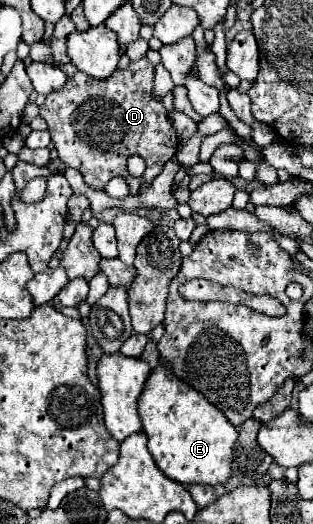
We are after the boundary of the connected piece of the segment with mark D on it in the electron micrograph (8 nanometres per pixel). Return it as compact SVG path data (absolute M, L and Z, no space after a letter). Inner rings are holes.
M147 59L133 61L129 63L127 69L117 69L109 79L103 81L89 79L89 75L77 71L73 77L67 79L67 83L59 91L49 93L45 103L39 107L41 117L49 125L51 141L55 143L59 159L65 163L65 167L77 169L89 187L103 189L109 179L123 177L125 183L129 185L131 195L139 195L143 185L151 183L161 173L163 165L177 153L179 137L167 117L165 105L157 97L153 97L153 77L155 77L155 67ZM131 155L139 155L147 163L145 173L137 179L131 177L125 167Z

